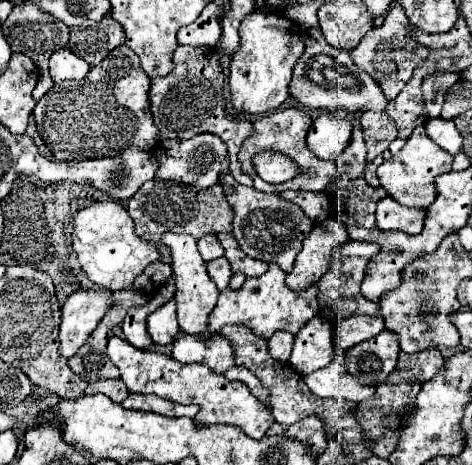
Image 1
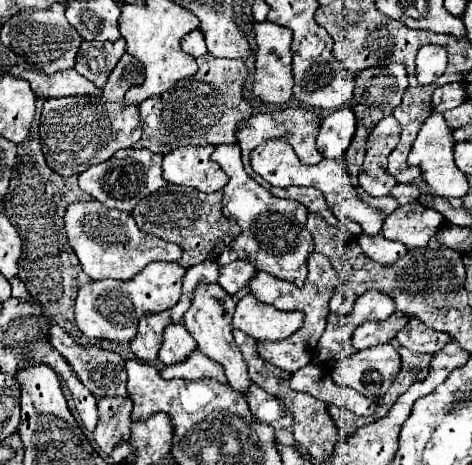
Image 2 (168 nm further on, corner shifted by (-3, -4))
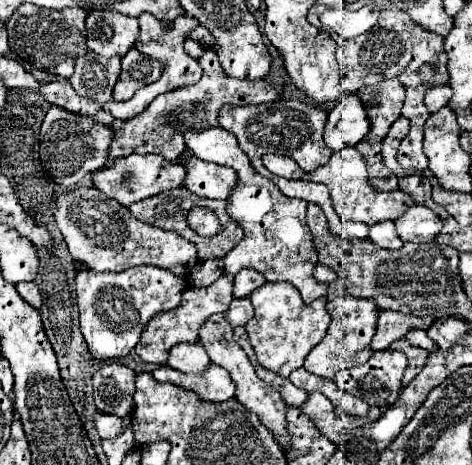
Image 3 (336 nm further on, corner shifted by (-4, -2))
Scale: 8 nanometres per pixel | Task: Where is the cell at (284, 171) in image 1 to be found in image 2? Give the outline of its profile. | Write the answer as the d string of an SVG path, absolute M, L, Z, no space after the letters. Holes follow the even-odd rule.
M278 138L278 140L266 140L260 146L256 146L252 150L252 154L250 154L250 162L252 162L254 172L260 174L272 186L278 186L278 188L288 188L288 186L314 186L314 188L318 188L324 194L324 198L326 198L326 202L328 202L328 206L330 206L330 210L334 212L336 218L340 218L340 220L344 220L344 218L356 220L364 228L366 234L378 234L380 232L384 214L380 214L378 210L366 206L358 198L358 194L356 194L356 190L354 190L354 186L350 182L350 176L346 172L344 158L336 158L336 160L326 158L326 160L322 160L316 166L306 166L306 164L302 164L298 160L298 156L290 148L290 144L286 140L282 140L282 138Z

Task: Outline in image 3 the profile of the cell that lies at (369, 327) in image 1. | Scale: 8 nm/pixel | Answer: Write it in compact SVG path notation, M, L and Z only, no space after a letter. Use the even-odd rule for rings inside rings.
M381 310L377 316L377 332L373 336L373 350L387 350L389 344L393 344L395 340L403 338L409 330L415 328L423 328L427 330L437 318L435 316L409 316L409 314L401 314L401 312L393 312L393 310Z

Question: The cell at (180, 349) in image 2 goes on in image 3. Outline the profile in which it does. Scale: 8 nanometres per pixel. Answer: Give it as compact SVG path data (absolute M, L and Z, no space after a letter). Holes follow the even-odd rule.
M197 342L195 346L187 346L187 344L173 346L167 364L179 372L203 372L211 364L211 360L205 348Z

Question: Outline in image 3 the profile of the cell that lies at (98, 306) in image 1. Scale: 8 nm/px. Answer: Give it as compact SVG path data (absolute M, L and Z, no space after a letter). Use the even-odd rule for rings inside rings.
M139 266L123 272L83 270L75 276L77 306L81 314L81 332L89 352L97 360L125 358L139 342L143 326L151 316L179 306L187 278L175 278L157 266Z

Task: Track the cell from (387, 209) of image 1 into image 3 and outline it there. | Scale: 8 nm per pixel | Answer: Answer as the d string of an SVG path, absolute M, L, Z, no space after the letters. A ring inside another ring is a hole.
M411 206L411 210L407 210L401 218L395 220L395 228L397 234L403 242L433 242L437 238L437 234L441 232L441 218L425 208L425 206Z

